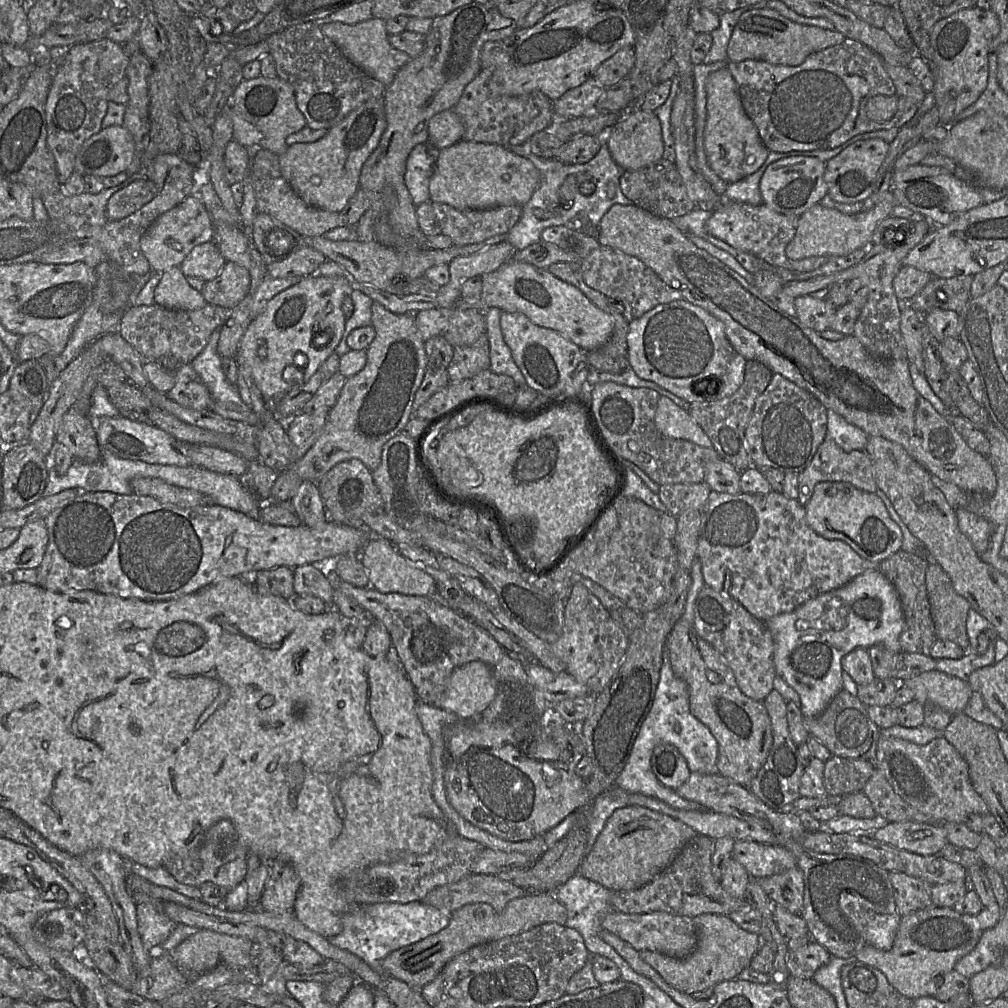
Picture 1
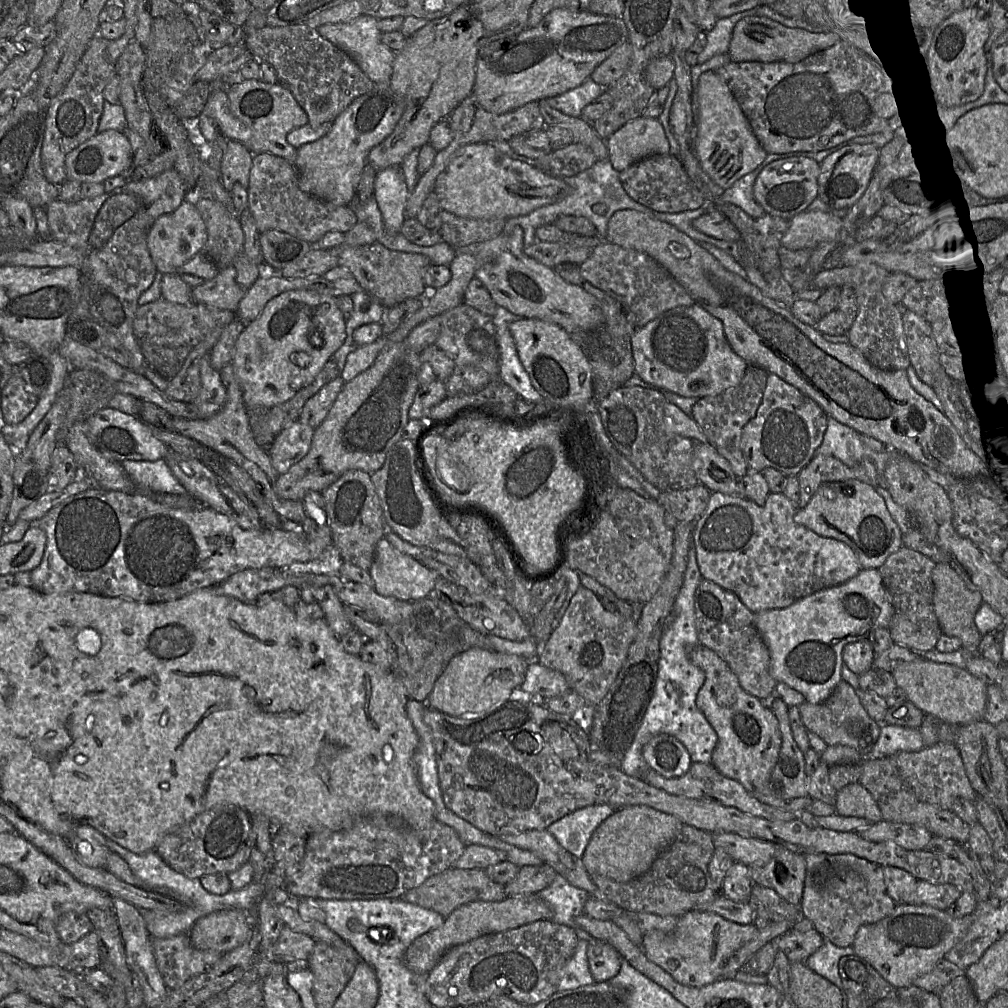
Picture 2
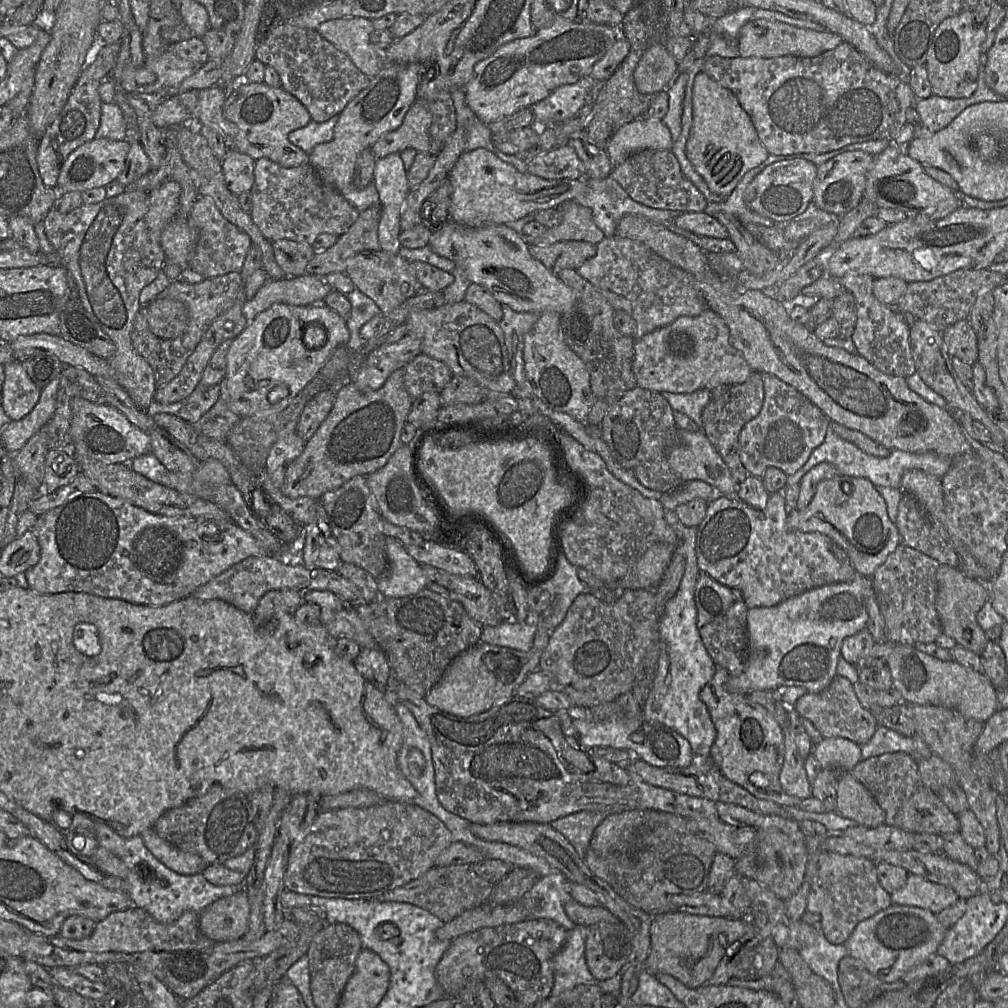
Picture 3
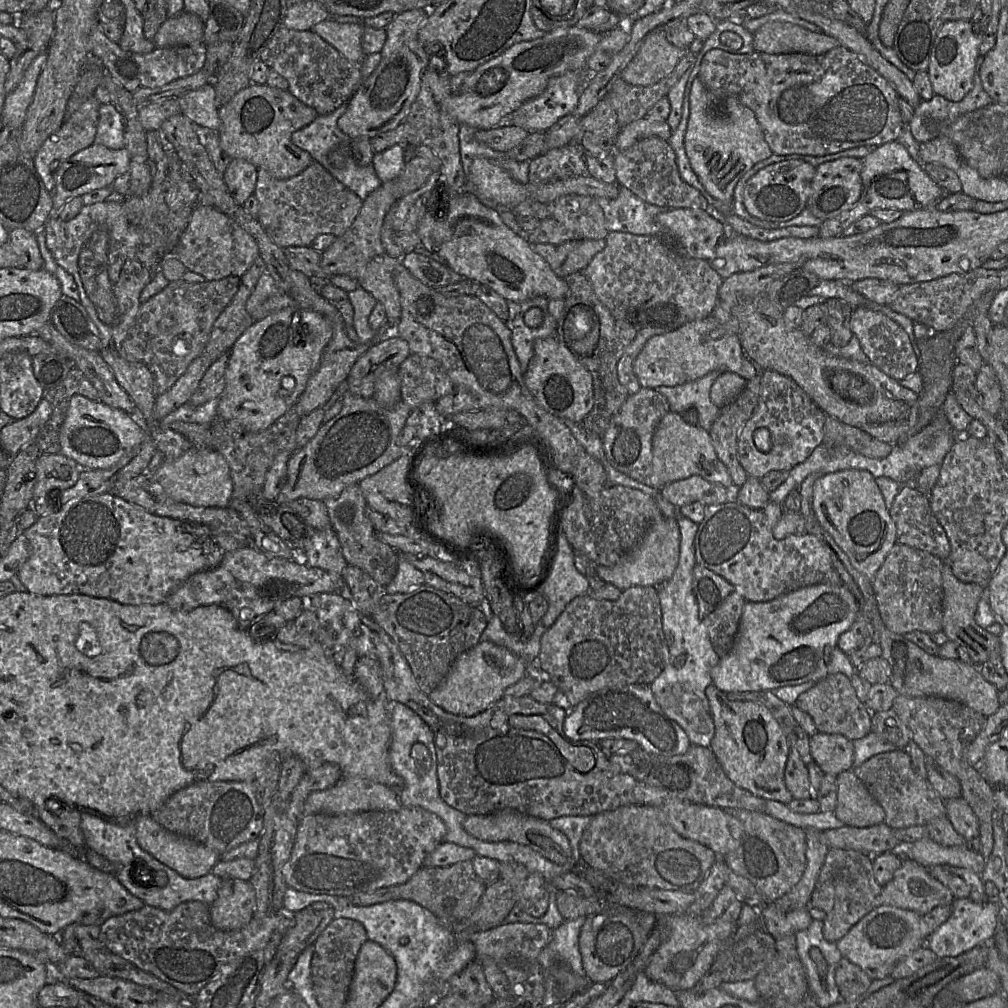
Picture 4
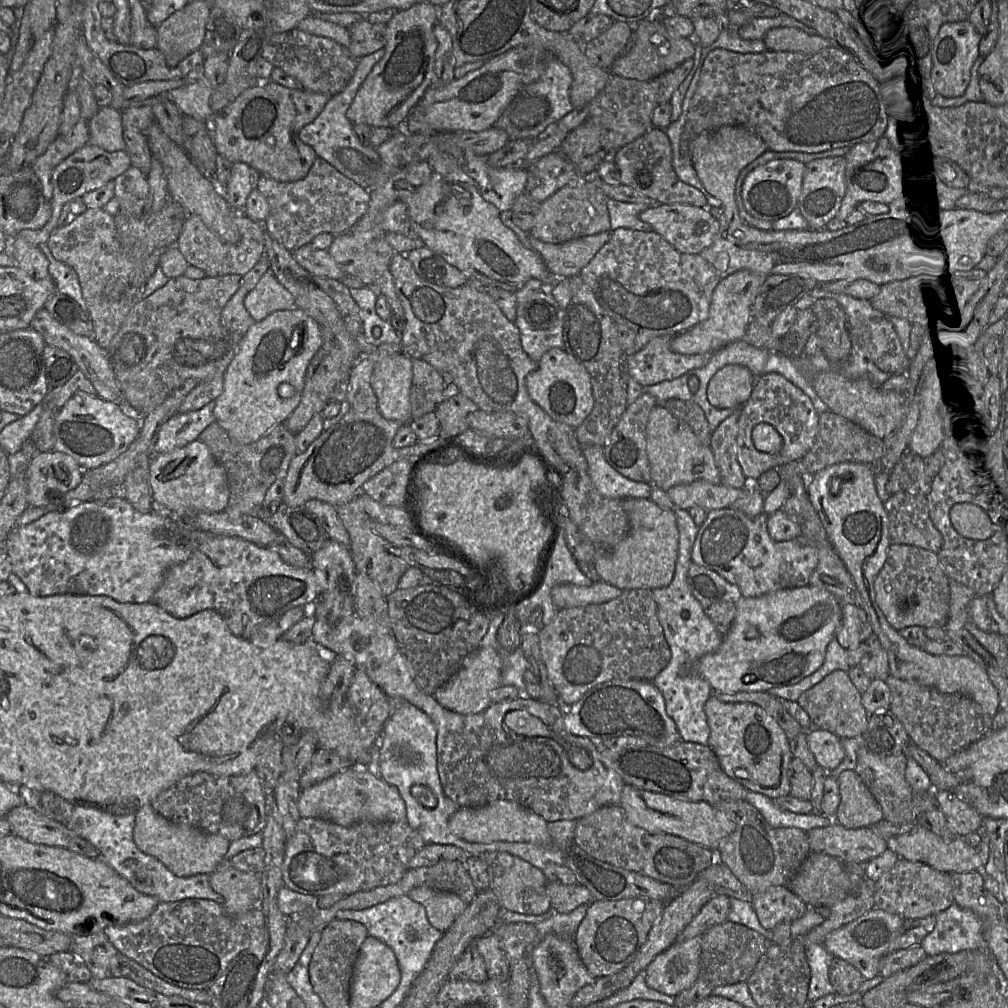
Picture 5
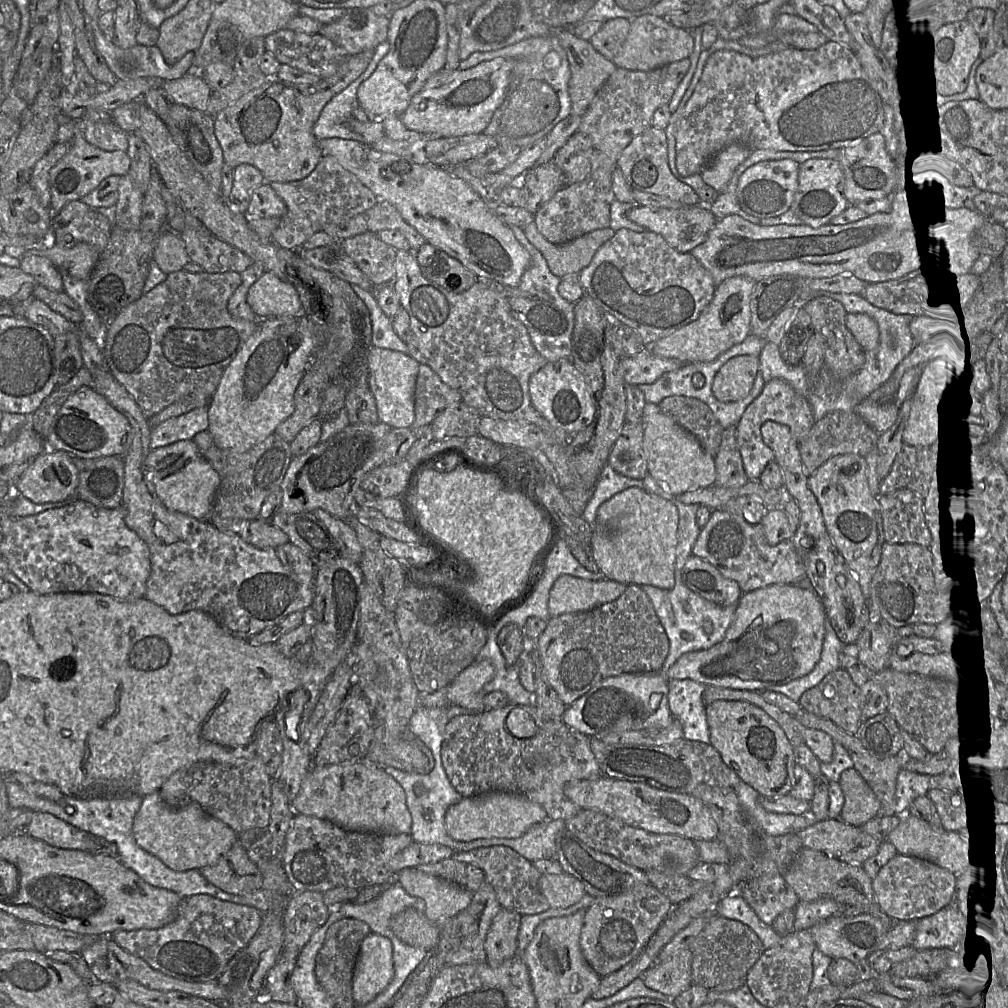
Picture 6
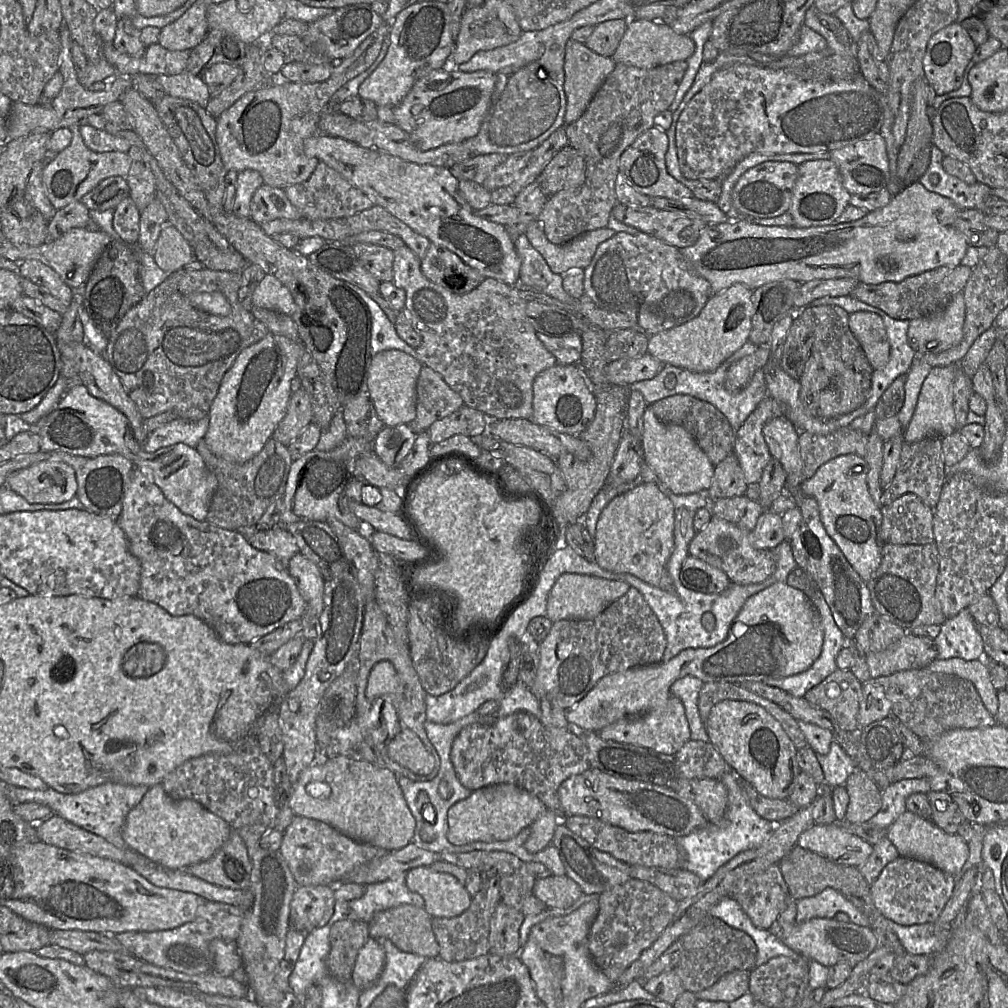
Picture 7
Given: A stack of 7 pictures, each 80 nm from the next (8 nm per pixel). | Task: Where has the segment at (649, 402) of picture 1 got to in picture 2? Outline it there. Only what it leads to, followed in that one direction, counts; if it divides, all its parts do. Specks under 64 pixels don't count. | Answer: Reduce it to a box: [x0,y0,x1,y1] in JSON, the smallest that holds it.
[597,385,700,491]

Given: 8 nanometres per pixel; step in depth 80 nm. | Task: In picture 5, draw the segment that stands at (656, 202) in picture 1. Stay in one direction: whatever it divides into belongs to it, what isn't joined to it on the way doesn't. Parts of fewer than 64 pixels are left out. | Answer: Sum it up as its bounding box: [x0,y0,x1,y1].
[611,127,709,208]

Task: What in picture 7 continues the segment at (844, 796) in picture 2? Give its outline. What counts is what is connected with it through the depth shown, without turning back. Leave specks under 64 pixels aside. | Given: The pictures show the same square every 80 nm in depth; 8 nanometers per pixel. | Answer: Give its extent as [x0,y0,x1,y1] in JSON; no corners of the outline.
[844,769,882,823]

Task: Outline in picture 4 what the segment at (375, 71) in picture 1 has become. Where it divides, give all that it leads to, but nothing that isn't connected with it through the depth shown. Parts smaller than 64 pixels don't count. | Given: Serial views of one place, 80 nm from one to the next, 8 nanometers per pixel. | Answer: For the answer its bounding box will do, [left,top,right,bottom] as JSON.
[310,18,366,65]

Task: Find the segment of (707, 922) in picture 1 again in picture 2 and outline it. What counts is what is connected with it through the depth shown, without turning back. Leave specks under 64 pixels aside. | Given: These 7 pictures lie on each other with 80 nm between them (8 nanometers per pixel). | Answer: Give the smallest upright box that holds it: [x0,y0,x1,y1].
[642,910,757,988]

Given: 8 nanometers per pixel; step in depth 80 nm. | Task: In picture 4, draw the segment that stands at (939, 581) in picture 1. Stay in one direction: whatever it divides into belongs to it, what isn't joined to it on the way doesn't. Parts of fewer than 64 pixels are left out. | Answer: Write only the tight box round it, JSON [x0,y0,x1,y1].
[942,563,1000,666]

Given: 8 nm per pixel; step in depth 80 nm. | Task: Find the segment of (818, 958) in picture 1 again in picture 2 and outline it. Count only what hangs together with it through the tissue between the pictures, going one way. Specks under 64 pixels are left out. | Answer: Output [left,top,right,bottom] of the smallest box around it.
[774,928,823,963]

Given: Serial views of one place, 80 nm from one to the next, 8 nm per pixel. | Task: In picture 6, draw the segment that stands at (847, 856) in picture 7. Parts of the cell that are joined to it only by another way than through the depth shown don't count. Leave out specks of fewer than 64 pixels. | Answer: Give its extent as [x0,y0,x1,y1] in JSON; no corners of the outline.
[798,818,881,865]

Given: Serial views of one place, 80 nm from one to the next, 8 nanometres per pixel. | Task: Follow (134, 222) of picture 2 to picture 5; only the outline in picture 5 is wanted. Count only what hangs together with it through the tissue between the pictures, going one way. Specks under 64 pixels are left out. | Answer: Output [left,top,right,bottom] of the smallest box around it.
[47,208,142,351]

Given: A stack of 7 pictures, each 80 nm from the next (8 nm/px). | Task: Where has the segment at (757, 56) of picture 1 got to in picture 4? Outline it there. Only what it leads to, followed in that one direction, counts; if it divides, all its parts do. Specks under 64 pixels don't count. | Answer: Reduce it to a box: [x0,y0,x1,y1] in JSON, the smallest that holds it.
[753,22,839,56]

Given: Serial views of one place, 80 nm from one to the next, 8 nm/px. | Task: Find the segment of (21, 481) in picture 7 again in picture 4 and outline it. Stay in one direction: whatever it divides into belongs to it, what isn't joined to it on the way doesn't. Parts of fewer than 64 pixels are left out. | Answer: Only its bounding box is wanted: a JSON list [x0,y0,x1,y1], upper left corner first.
[33,452,81,503]

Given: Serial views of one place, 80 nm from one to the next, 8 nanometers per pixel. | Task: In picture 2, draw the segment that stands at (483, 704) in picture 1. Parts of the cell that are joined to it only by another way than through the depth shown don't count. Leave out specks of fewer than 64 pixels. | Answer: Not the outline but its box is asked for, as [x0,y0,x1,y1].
[426,647,529,717]

